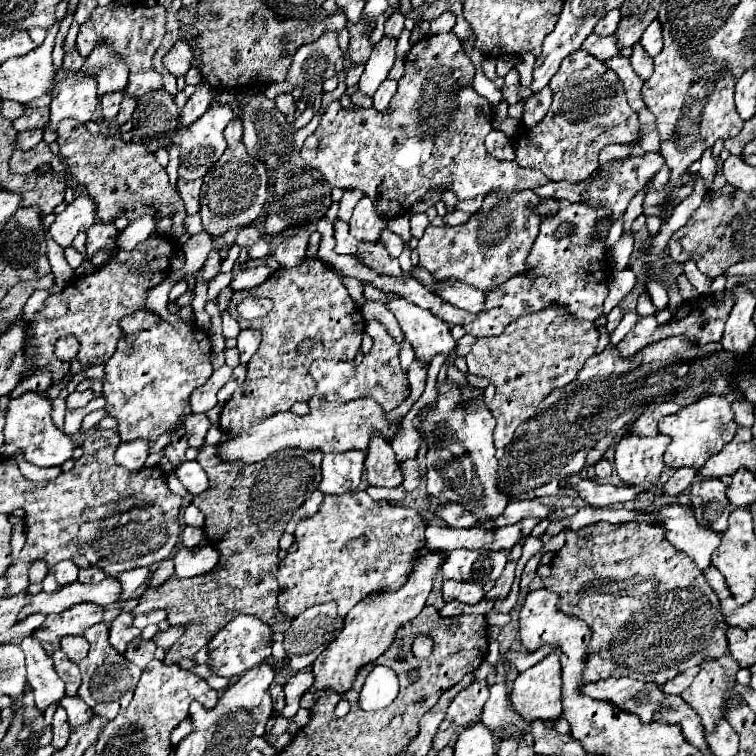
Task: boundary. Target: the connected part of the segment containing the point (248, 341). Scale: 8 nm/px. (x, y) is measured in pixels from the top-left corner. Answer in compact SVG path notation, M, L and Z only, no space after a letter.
M248 328L248 330L242 330L238 334L238 350L240 350L242 364L248 364L248 360L252 358L252 354L258 350L260 342L262 342L262 336L260 336L258 330Z

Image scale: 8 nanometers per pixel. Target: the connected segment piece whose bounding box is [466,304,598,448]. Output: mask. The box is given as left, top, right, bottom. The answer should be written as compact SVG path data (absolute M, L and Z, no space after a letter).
M550 304L542 312L520 316L510 322L508 328L494 338L478 338L472 350L466 354L468 372L474 376L486 376L496 386L496 396L488 404L498 424L494 430L494 446L504 448L514 430L528 420L538 404L554 390L576 378L584 362L594 354L598 346L598 330L590 320L578 320L570 316L566 308Z

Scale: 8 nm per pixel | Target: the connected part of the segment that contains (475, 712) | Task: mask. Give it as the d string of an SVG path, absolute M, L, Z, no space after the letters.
M484 660L480 667L473 672L474 681L460 694L456 694L456 698L450 702L446 718L438 726L438 732L434 736L434 748L442 750L444 746L448 746L448 742L456 734L458 726L480 720L484 702L489 698L487 676L491 670L491 665Z

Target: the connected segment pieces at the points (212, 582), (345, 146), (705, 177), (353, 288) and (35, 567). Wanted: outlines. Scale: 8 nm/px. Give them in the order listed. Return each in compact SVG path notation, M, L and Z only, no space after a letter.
M218 444L202 446L196 460L206 470L210 488L196 494L192 504L200 512L206 512L204 532L208 542L220 552L220 560L212 572L196 578L178 578L172 574L166 584L148 588L132 610L139 614L154 608L163 609L168 612L168 622L172 626L184 626L184 634L166 652L166 664L192 660L206 640L240 612L258 616L262 622L270 624L274 632L286 632L294 620L278 612L278 540L288 520L308 500L310 492L302 492L302 488L294 484L294 468L290 468L290 472L286 472L290 496L286 496L282 488L278 490L278 464L274 464L274 468L266 464L266 472L254 472L254 464L226 464L226 460L218 460Z
M430 34L418 40L404 60L404 76L398 80L398 92L394 100L390 102L390 108L382 114L374 108L362 108L362 110L346 110L340 106L338 100L334 100L314 134L310 134L302 146L302 158L306 166L318 170L326 182L334 188L358 188L362 190L376 206L376 212L382 218L394 218L406 214L414 202L418 202L428 190L434 190L438 186L448 186L456 198L458 206L456 210L474 214L482 200L490 192L498 194L510 194L520 190L534 190L540 198L562 198L570 202L580 200L582 184L570 184L570 182L552 182L548 180L540 170L524 170L514 162L502 162L492 156L488 156L484 148L484 136L492 130L492 106L486 98L476 94L472 90L472 78L474 78L474 64L464 52L462 42L456 38L456 34Z
M706 150L706 152L702 154L702 158L700 158L700 164L702 164L702 168L700 168L702 182L704 182L706 190L710 190L710 186L712 186L712 180L714 180L714 174L716 174L716 160L712 158L712 152L710 152L710 150Z
M346 276L346 278L344 278L344 284L346 284L346 288L348 288L348 292L350 292L352 300L358 304L358 310L362 312L364 304L368 302L368 300L364 298L364 286L362 286L362 282L358 282L356 278L350 278L350 276Z
M36 560L28 568L28 578L30 582L42 582L42 578L48 574L48 566L42 560Z

